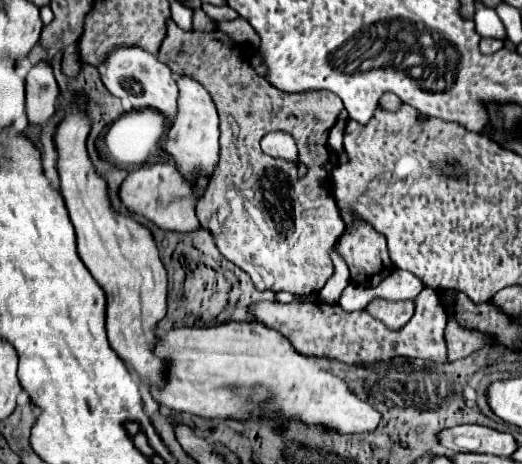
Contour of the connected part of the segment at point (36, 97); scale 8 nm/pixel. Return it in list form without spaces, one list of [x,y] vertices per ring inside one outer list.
[[[48,60],[38,62],[26,78],[26,114],[32,124],[42,124],[56,112],[60,88]]]

